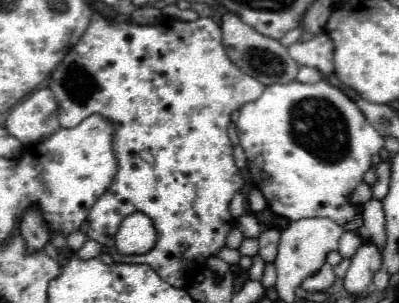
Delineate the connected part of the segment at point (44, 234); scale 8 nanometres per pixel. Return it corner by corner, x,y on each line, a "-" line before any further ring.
30,207
20,223
20,233
26,243
28,253
36,253
44,249
44,245
50,241
50,229
46,227
40,211
36,207

